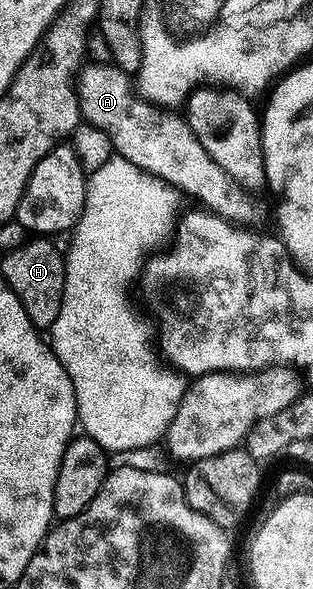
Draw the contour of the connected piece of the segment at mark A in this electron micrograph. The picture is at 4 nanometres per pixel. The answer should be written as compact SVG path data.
M89 62L81 66L74 80L83 122L102 129L110 137L112 149L126 161L138 165L152 175L165 179L174 189L180 187L201 199L214 215L237 225L252 225L256 219L256 203L251 194L240 187L202 149L198 137L190 129L187 118L173 110L157 107L134 93L130 77L112 63Z

